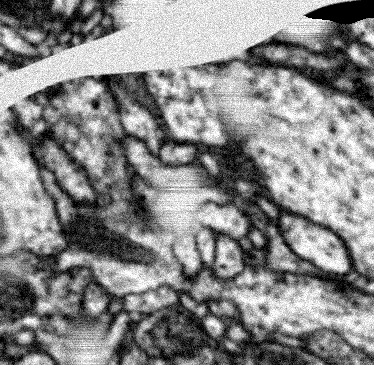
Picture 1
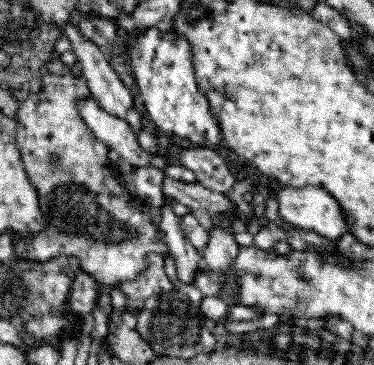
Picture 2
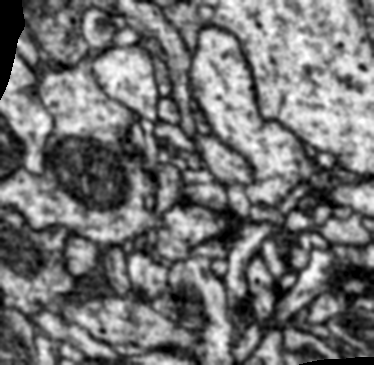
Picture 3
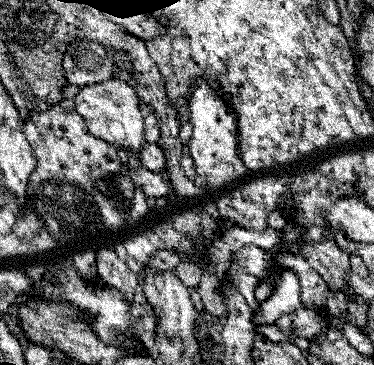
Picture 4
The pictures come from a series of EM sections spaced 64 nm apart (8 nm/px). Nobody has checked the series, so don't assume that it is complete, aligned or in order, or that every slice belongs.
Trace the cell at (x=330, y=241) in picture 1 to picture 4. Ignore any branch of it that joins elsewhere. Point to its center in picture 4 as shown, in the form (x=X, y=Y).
(x=358, y=223)

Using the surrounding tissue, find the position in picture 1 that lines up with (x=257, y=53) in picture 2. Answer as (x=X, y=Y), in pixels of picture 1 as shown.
(x=282, y=84)

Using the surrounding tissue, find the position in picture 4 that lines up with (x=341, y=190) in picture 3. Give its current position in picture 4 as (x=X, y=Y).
(x=312, y=203)

